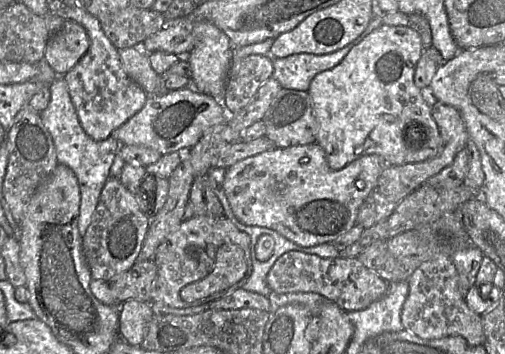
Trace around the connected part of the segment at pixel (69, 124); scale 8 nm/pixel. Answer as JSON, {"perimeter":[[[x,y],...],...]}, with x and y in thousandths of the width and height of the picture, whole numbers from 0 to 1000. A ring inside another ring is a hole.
{"perimeter":[[[83,169],[75,181],[77,209],[59,229],[97,243],[99,285],[95,299],[79,319],[81,339],[105,393],[115,463],[139,472],[152,500],[160,548],[154,650],[158,664],[164,667],[180,630],[202,531],[218,500],[218,472],[226,446],[238,412],[246,410],[240,410],[224,387],[202,398],[182,393],[156,342],[127,218],[113,212],[91,169]]]}

